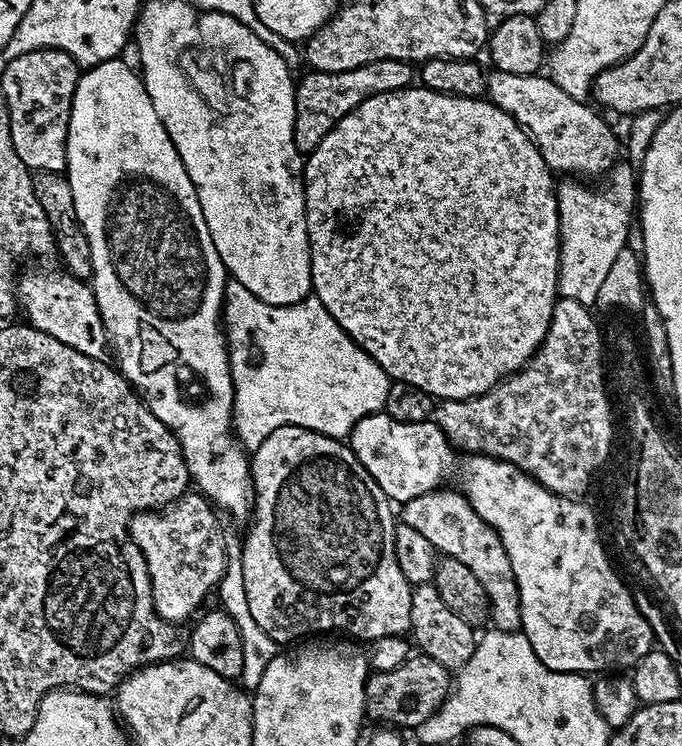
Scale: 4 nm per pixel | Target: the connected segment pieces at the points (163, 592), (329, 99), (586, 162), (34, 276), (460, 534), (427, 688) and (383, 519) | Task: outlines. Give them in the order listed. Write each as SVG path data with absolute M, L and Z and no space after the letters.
M192 495L181 496L175 504L169 504L167 508L138 512L132 517L130 525L131 538L140 547L140 553L144 555L148 563L156 613L169 624L177 626L183 625L183 620L191 621L201 611L200 603L211 592L213 595L214 589L219 585L228 565L228 555L224 549L226 532L225 529L220 529L220 520L216 517L217 509L203 495Z
M379 60L358 66L354 70L341 72L307 73L309 76L299 77L296 84L296 117L294 118L294 142L300 154L313 152L322 142L324 135L342 118L350 114L366 98L374 98L378 94L396 92L399 88L409 87L414 80L414 68L407 60Z
M489 71L486 76L486 96L524 127L524 131L538 146L543 160L555 173L568 172L564 174L602 176L617 163L618 138L611 126L600 116L602 114L597 109L592 110L589 103L570 98L570 94L566 94L566 90L562 90L562 86L555 84L547 75L527 76L526 74Z
M36 268L19 277L18 304L28 315L25 316L27 323L42 330L42 334L50 334L50 338L58 338L58 342L66 342L66 346L95 360L109 359L110 337L104 329L91 283L67 270L51 272L48 268Z
M441 486L435 492L427 492L418 498L407 501L403 505L403 523L414 526L418 534L425 536L437 553L458 558L474 573L478 582L482 582L482 590L486 590L488 600L492 604L490 624L503 632L514 632L520 628L520 599L516 589L514 570L510 566L510 558L502 544L502 538L492 529L470 506L463 492Z
M423 654L409 655L402 666L385 672L372 672L366 682L366 698L364 699L364 715L369 721L377 720L377 725L392 725L397 729L415 730L419 724L426 722L446 702L449 692L454 687L454 676L449 668L442 666L442 662L434 662L434 658Z
M282 426L274 430L274 434L266 437L262 446L258 446L251 453L250 471L254 497L254 503L250 509L252 525L249 526L248 533L243 533L240 561L242 562L242 582L246 582L246 602L250 602L250 614L254 617L254 622L258 622L258 626L266 630L268 637L280 646L303 641L311 637L308 636L311 632L343 634L360 642L381 640L387 636L403 637L410 629L410 598L413 585L408 583L406 574L402 574L402 566L398 566L398 554L394 554L394 534L398 523L397 517L392 517L394 504L388 499L382 486L378 486L378 482L370 478L366 466L358 462L351 447L343 439L306 430L302 426Z

